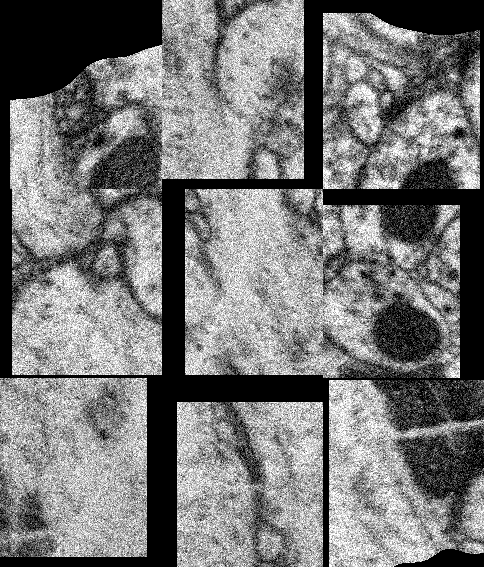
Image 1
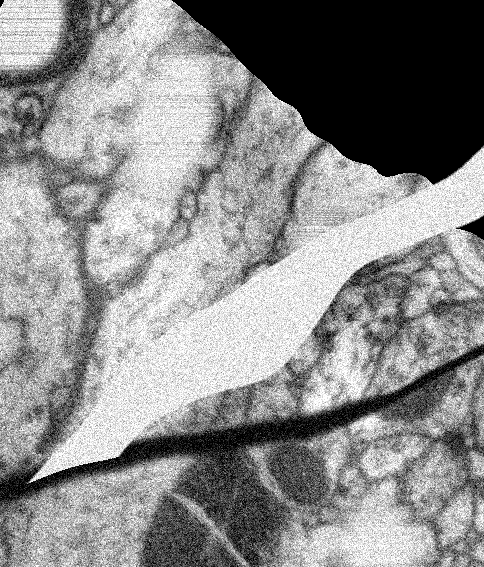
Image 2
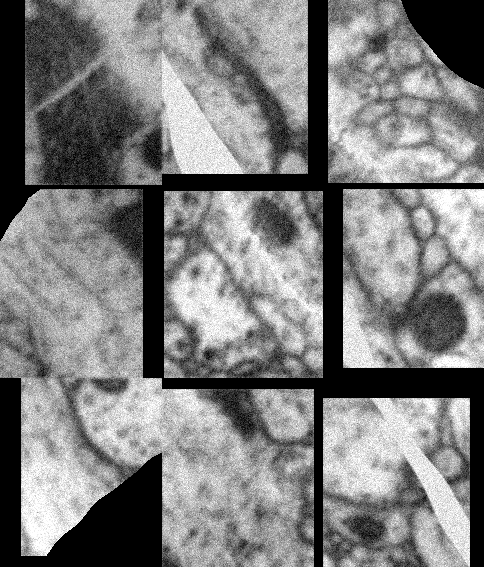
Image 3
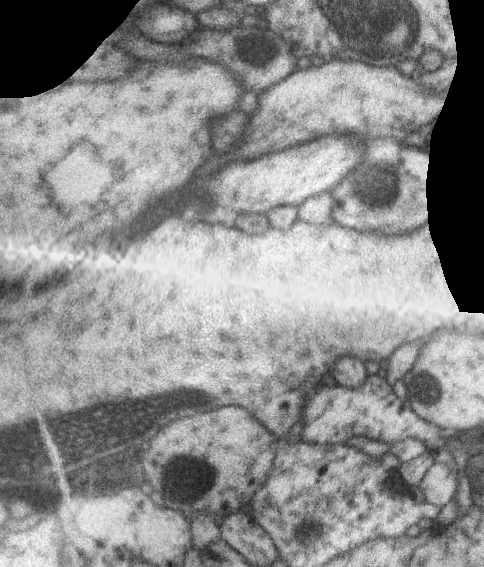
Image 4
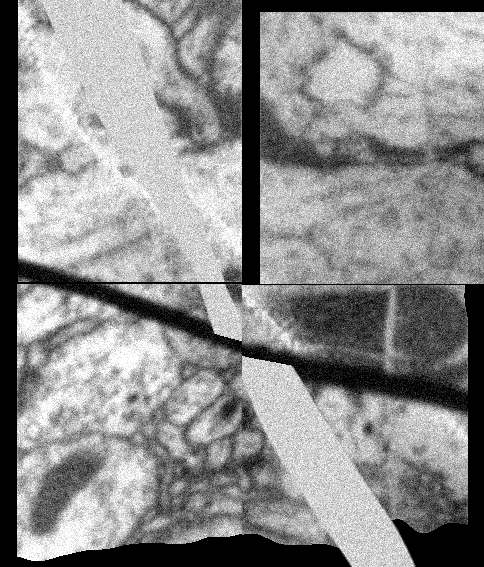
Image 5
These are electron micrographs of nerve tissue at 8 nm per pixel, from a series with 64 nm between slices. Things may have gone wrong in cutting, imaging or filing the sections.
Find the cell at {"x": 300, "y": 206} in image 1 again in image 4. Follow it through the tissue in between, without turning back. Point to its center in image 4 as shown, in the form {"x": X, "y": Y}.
{"x": 352, "y": 372}

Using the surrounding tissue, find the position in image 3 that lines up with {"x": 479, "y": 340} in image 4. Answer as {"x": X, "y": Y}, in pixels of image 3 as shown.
{"x": 120, "y": 458}

